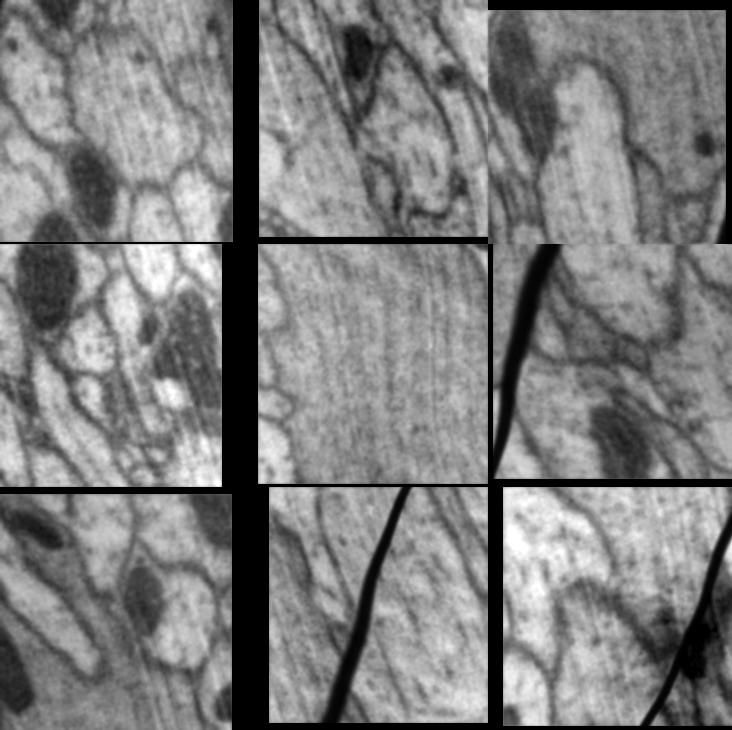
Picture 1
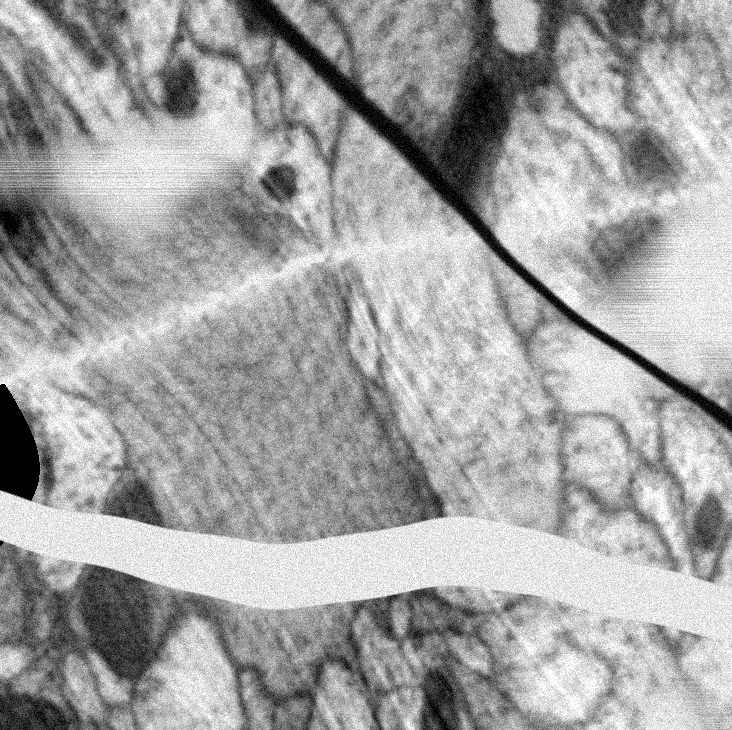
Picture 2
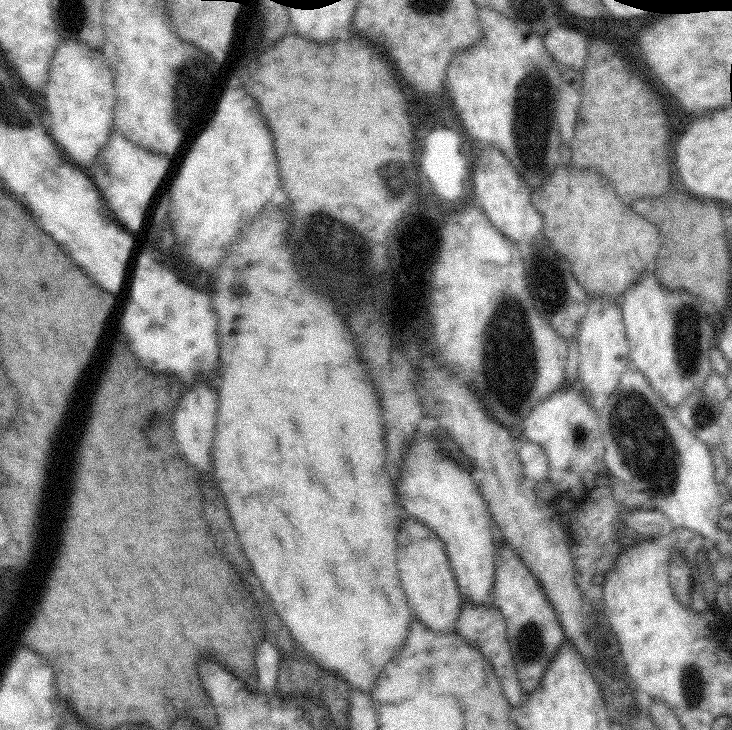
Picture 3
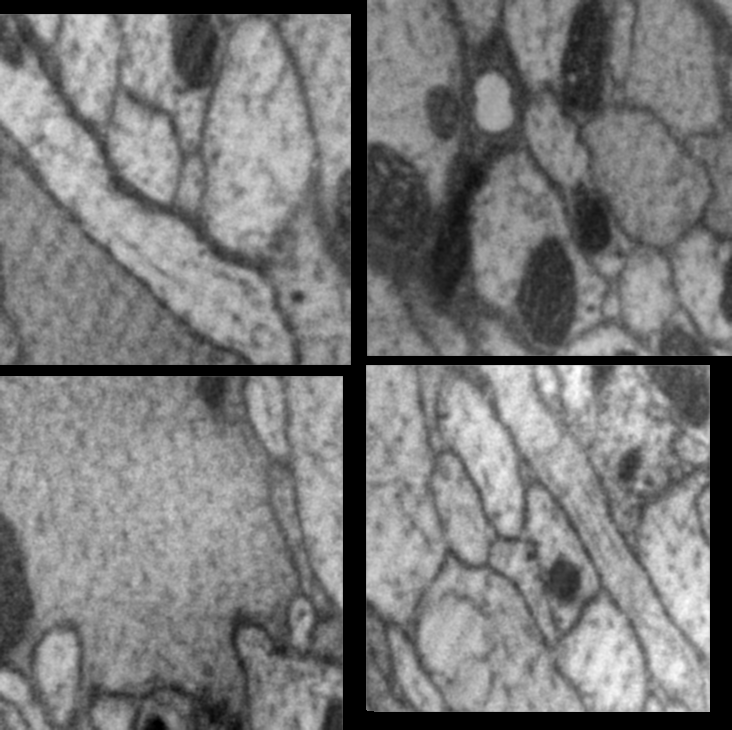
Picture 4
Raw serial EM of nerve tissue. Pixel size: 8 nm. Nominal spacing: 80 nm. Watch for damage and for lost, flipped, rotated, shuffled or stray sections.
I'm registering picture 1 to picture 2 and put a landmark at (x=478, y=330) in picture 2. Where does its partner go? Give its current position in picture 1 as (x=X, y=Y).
(x=450, y=602)

